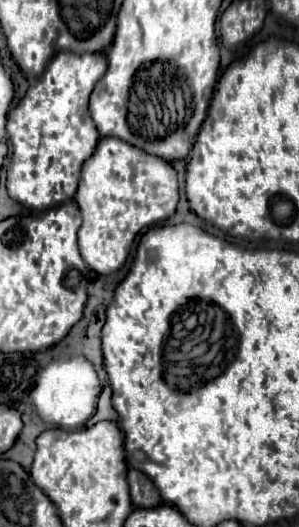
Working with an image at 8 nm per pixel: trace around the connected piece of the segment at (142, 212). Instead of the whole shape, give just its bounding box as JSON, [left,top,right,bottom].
[74,139,178,275]

